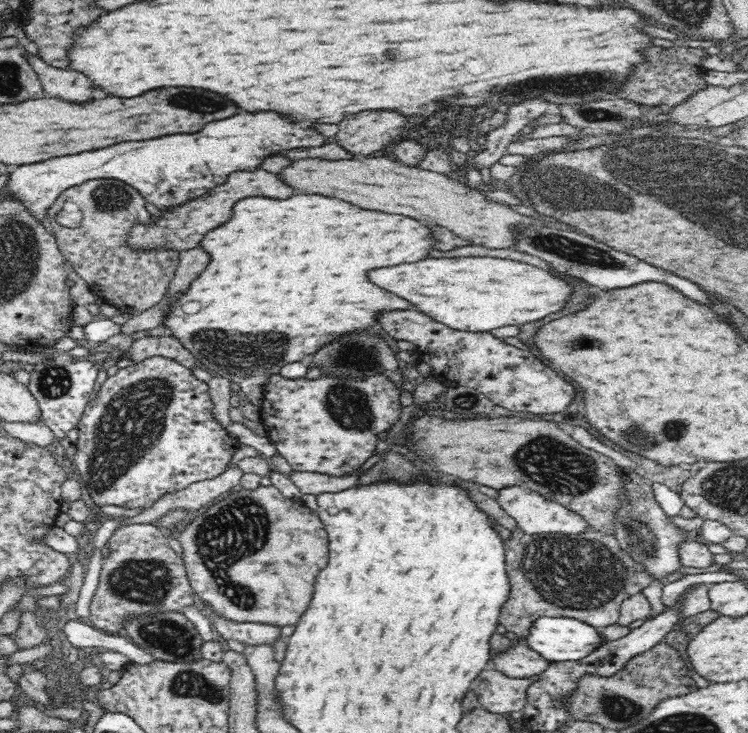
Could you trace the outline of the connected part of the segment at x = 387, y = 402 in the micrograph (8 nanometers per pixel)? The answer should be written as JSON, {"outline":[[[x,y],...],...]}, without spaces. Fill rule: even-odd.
{"outline":[[[280,373],[266,381],[266,392],[261,402],[261,420],[267,438],[276,446],[294,471],[317,472],[328,476],[350,476],[361,471],[361,466],[374,456],[378,434],[400,420],[401,390],[384,373],[362,377],[320,376],[316,379],[300,377],[288,379]]]}

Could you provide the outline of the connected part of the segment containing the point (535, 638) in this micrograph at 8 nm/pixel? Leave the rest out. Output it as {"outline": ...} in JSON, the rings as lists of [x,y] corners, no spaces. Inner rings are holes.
{"outline":[[[546,617],[535,621],[533,628],[529,631],[529,636],[523,641],[532,650],[550,663],[564,663],[566,661],[575,662],[589,656],[597,648],[600,648],[605,641],[599,634],[599,630],[593,628],[590,623],[580,620],[566,619],[561,617]]]}

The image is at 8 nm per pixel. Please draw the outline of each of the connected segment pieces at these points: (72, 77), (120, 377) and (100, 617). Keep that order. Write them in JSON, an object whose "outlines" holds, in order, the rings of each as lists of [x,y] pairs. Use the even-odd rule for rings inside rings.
{"outlines":[[[[31,53],[27,56],[27,61],[37,72],[46,97],[56,97],[70,102],[92,100],[90,82],[84,74],[76,70],[54,68]]],[[[165,356],[146,357],[140,362],[133,362],[132,365],[126,366],[126,368],[119,368],[116,374],[107,377],[100,386],[100,390],[96,392],[96,396],[85,406],[84,412],[79,416],[80,420],[75,430],[75,435],[78,438],[74,443],[76,453],[73,464],[75,464],[78,474],[80,474],[80,481],[86,485],[94,503],[100,507],[104,504],[115,504],[116,506],[124,506],[124,508],[143,508],[144,510],[150,508],[163,494],[186,488],[195,482],[202,482],[220,476],[228,468],[228,464],[230,464],[230,460],[232,460],[232,456],[234,456],[240,444],[236,438],[225,430],[224,426],[216,421],[212,408],[214,408],[214,403],[212,403],[212,398],[209,396],[208,383],[196,378],[192,370],[184,367],[183,364]]],[[[153,524],[120,525],[107,542],[109,555],[102,560],[99,581],[94,594],[89,619],[92,627],[107,634],[121,634],[124,624],[138,616],[156,612],[180,612],[188,606],[197,606],[199,600],[188,580],[182,558],[168,545],[168,539]]]]}

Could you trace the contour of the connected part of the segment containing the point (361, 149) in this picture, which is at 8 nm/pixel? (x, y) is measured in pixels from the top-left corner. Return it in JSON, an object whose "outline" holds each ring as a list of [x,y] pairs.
{"outline":[[[396,111],[360,112],[340,122],[340,132],[334,140],[350,154],[368,157],[392,144],[407,123],[408,117]]]}

